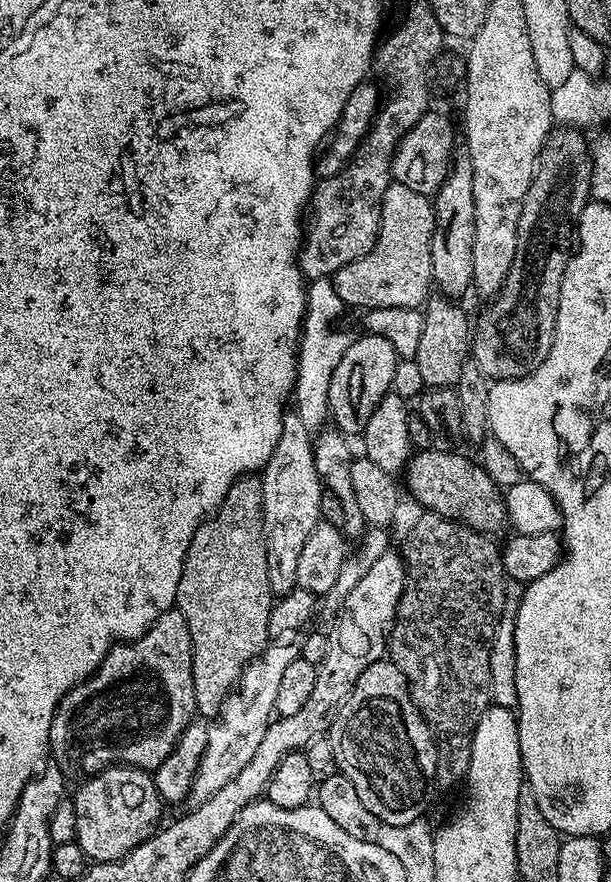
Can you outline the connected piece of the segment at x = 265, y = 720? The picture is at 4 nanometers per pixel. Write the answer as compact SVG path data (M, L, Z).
M292 642L269 643L264 653L248 663L240 676L240 683L224 699L219 716L211 721L206 750L192 783L190 800L193 805L202 804L218 794L218 790L222 790L222 786L226 786L226 782L230 782L230 778L234 778L234 774L238 774L238 770L242 770L242 766L246 766L250 758L254 758L254 753L262 742L262 734L266 734L276 711L278 685L282 674L286 671L286 666L290 666L290 662L298 659L297 645L288 643Z

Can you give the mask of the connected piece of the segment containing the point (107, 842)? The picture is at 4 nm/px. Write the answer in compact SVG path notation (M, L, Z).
M128 764L109 766L79 781L80 789L72 800L76 815L74 843L89 861L105 864L122 859L157 831L162 801L151 775Z

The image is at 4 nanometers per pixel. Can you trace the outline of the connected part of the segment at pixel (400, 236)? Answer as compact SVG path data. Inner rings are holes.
M393 182L382 198L380 233L374 250L350 262L350 266L342 266L342 270L331 277L332 285L338 290L338 298L342 298L349 309L420 308L429 299L428 288L433 287L430 246L435 225L432 200Z

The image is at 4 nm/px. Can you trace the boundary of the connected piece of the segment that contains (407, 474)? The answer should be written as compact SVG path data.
M453 450L417 451L409 459L402 479L408 483L408 492L433 516L445 516L448 520L459 520L475 532L496 534L508 524L508 505L500 485L490 478L479 462L467 460Z

